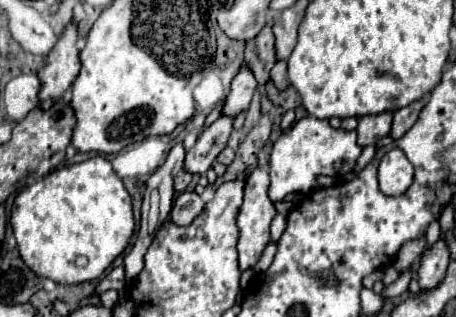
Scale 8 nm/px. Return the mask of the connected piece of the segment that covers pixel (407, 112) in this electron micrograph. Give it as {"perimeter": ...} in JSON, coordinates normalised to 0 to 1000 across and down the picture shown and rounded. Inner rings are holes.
{"perimeter":[[[930,312],[908,319],[904,331],[895,331],[895,338],[886,338],[886,344],[873,344],[873,350],[864,356],[860,407],[855,407],[851,426],[855,426],[860,438],[877,438],[877,432],[912,388],[912,369],[917,369],[917,356],[921,356],[925,338],[930,338]]]}

